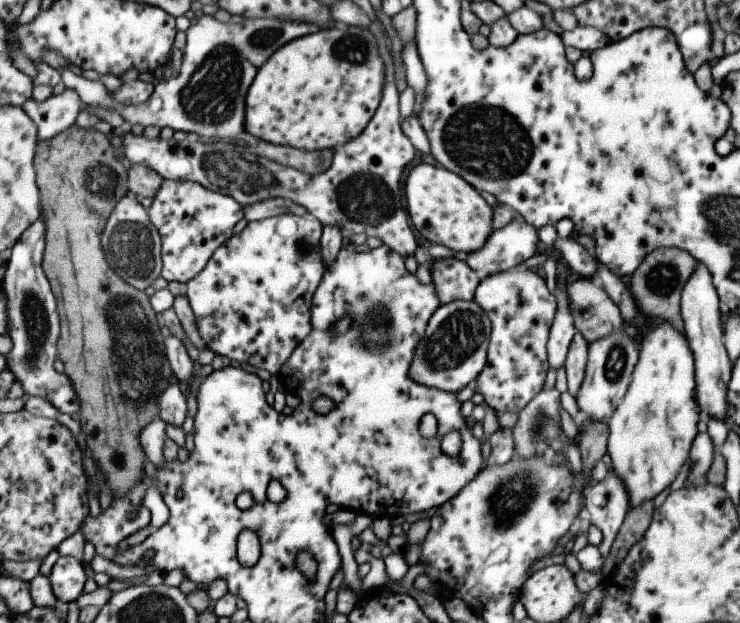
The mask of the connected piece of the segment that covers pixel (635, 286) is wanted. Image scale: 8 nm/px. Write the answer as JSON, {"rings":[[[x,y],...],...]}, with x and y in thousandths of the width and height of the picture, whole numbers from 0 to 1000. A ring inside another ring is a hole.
{"rings":[[[886,398],[873,408],[866,424],[855,435],[847,457],[864,501],[872,504],[877,512],[891,510],[891,517],[900,515],[915,533],[922,533],[923,520],[918,498],[919,472],[923,459],[928,456],[928,446],[936,437],[939,424],[942,424],[942,417],[919,398]]]}

